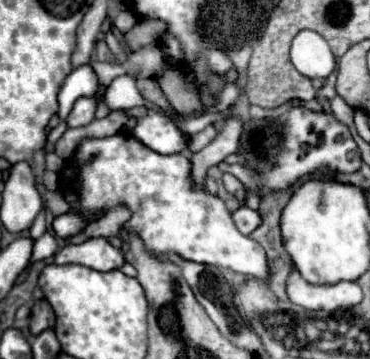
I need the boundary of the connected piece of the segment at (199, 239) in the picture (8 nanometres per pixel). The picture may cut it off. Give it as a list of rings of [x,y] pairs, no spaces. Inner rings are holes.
[[[119,132],[109,138],[83,140],[73,160],[83,164],[77,180],[65,182],[65,198],[79,200],[79,206],[71,208],[73,212],[93,212],[93,220],[97,220],[109,208],[127,204],[133,210],[133,218],[121,226],[119,236],[123,240],[127,240],[127,230],[135,230],[151,252],[175,252],[191,262],[227,268],[257,280],[269,280],[271,272],[261,244],[237,230],[231,212],[221,198],[207,190],[193,190],[189,154],[179,152],[163,156],[137,142],[131,134]]]

